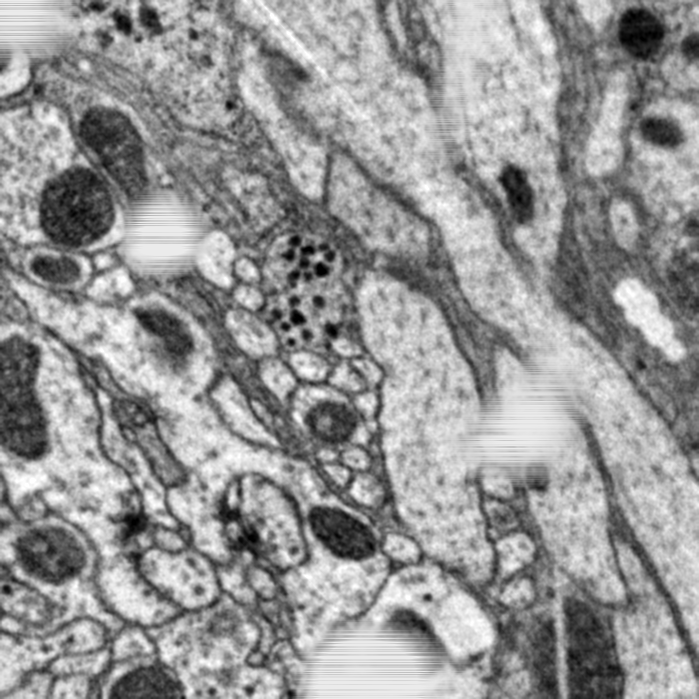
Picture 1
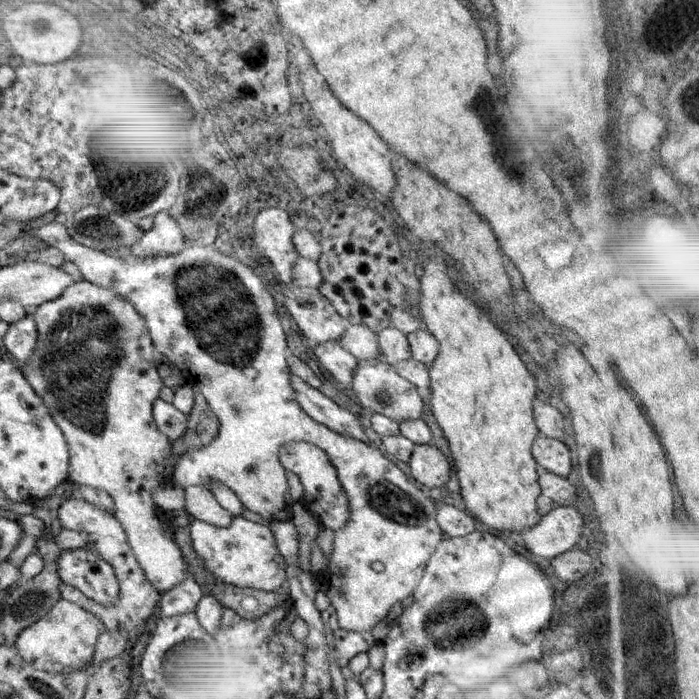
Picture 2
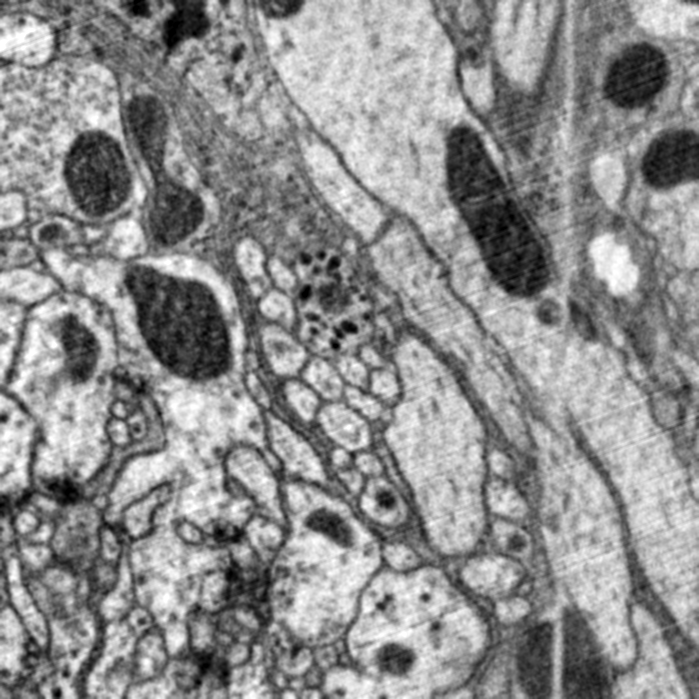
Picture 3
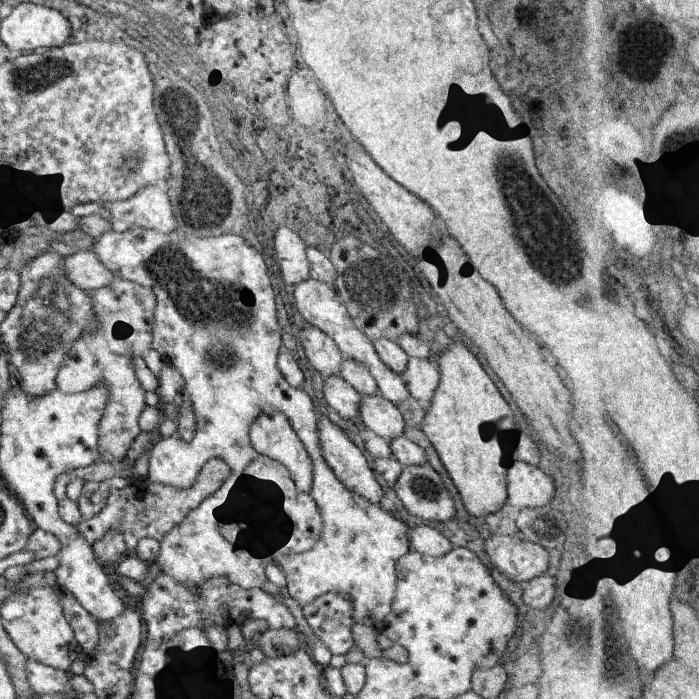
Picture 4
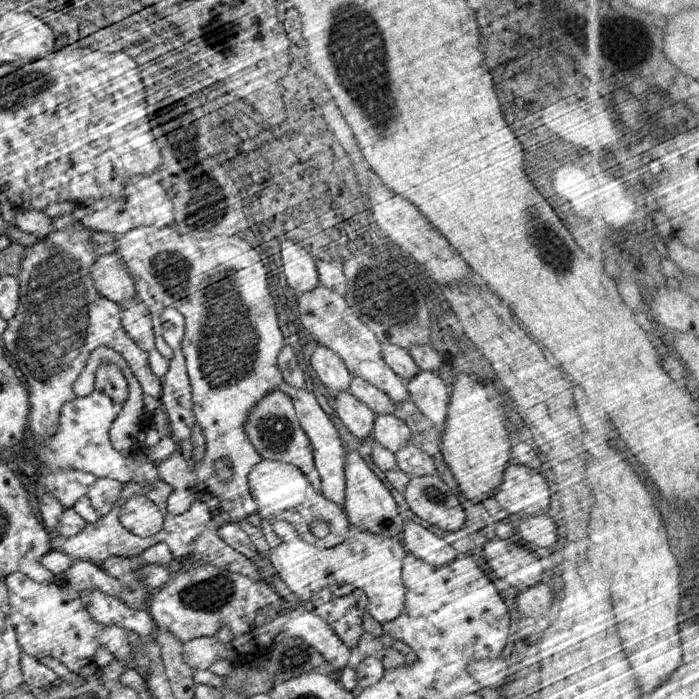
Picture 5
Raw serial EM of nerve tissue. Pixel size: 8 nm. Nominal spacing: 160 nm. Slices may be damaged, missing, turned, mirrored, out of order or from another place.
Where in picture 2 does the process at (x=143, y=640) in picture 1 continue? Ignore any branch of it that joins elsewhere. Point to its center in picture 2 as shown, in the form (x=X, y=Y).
(x=184, y=599)

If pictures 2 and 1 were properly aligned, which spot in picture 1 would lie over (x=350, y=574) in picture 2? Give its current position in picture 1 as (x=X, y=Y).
(x=296, y=604)

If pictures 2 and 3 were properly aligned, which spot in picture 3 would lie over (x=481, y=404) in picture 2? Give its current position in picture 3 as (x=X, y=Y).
(x=438, y=440)

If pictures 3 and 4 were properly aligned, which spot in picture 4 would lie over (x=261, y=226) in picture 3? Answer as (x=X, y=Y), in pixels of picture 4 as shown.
(x=292, y=213)

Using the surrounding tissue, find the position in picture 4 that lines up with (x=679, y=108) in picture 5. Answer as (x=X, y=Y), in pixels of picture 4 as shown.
(x=681, y=109)

